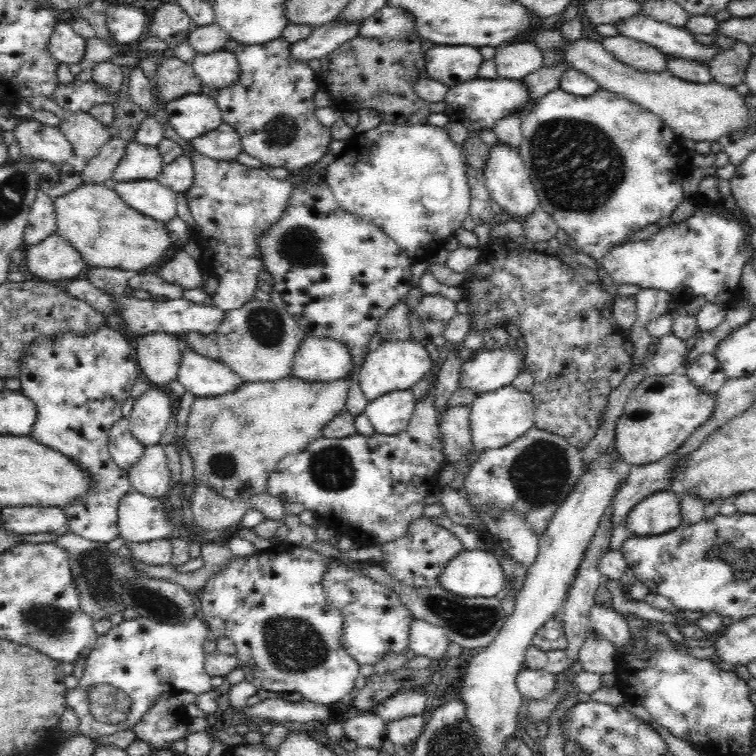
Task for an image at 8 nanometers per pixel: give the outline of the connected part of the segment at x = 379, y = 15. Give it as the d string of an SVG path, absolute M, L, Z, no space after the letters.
M388 5L382 6L358 26L358 35L371 39L388 37L393 41L399 41L412 32L415 32L414 19L410 14Z

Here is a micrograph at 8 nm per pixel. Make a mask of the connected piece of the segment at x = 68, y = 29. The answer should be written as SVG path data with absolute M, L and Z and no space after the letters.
M64 21L57 22L48 38L46 53L58 61L58 64L74 65L80 63L84 54L85 40L72 31L72 27Z

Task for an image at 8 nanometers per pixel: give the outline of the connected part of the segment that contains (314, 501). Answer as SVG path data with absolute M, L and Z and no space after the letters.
M436 381L427 394L418 399L406 428L394 436L374 431L370 436L352 434L346 438L324 438L320 435L306 450L288 454L267 480L267 493L292 504L302 504L312 510L335 536L348 536L356 546L378 546L403 537L412 522L423 517L426 496L438 488L437 475L444 467L441 452L440 421L435 410Z

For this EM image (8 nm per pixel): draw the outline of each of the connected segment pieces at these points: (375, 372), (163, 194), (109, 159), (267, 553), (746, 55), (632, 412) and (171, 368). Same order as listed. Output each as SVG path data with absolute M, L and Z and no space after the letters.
M392 339L390 342L383 342L374 352L369 352L366 362L360 368L360 388L368 402L398 390L411 390L423 377L430 374L433 364L427 350L418 342L412 339L406 339L406 342Z
M154 180L117 182L111 186L122 200L142 215L170 222L176 214L176 193Z
M119 136L111 137L99 153L80 172L84 183L108 184L114 168L125 155L128 140Z
M278 544L271 546L263 552L256 552L251 557L234 557L225 569L218 570L218 573L212 575L209 581L205 584L204 594L197 598L199 605L199 615L207 623L210 630L211 637L230 637L235 642L235 654L238 659L240 668L244 671L244 680L252 683L256 688L262 688L268 692L296 692L307 701L320 704L320 705L336 705L348 698L348 695L356 684L358 678L358 669L360 665L346 652L346 649L341 645L340 636L342 636L343 616L340 610L330 604L324 587L321 584L323 574L329 567L332 559L324 556L318 551L310 547L299 547L288 544Z
M736 41L728 49L719 48L707 63L712 81L734 87L742 82L744 70L753 54L746 43Z
M684 372L645 377L630 392L614 426L612 446L625 466L658 462L675 452L710 417L716 395L705 394Z
M171 334L141 335L134 350L141 378L151 386L168 385L177 380L181 348L181 339Z

